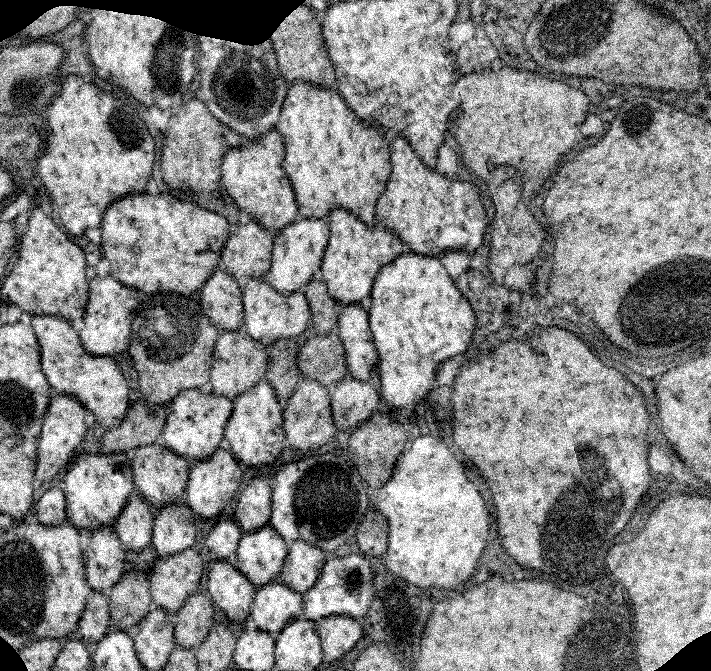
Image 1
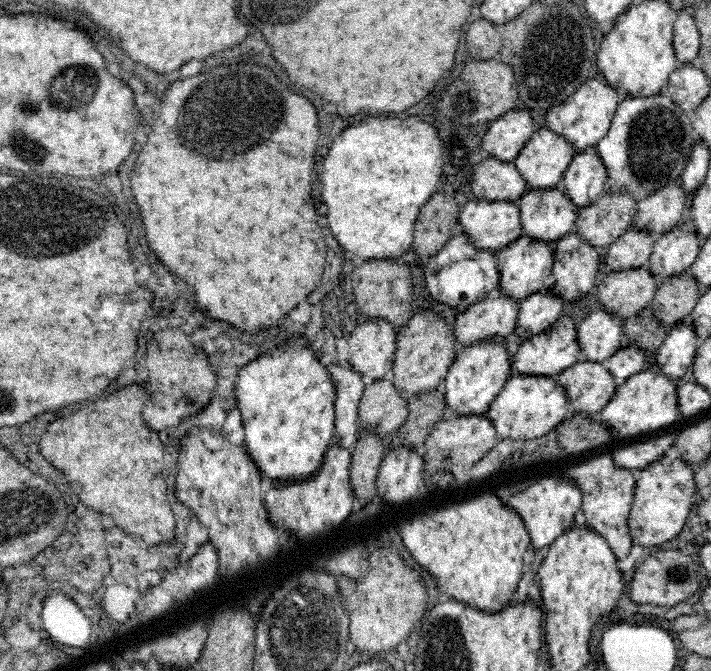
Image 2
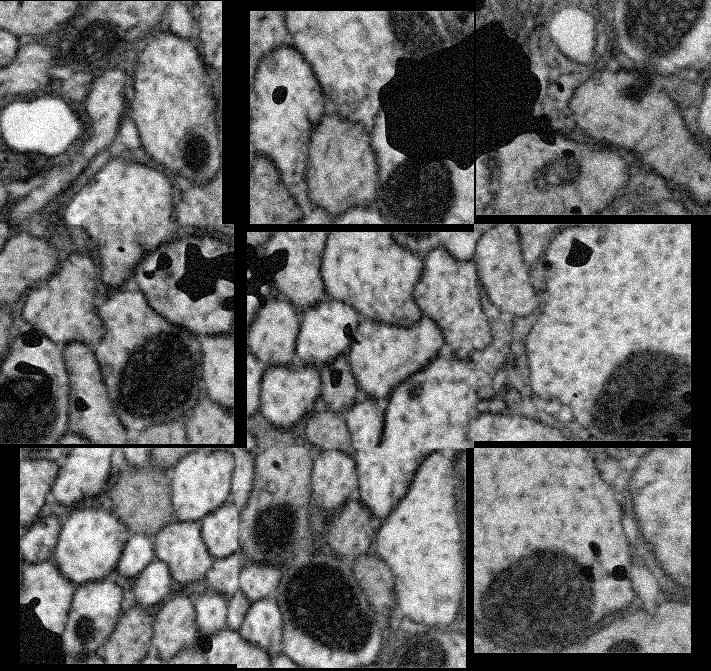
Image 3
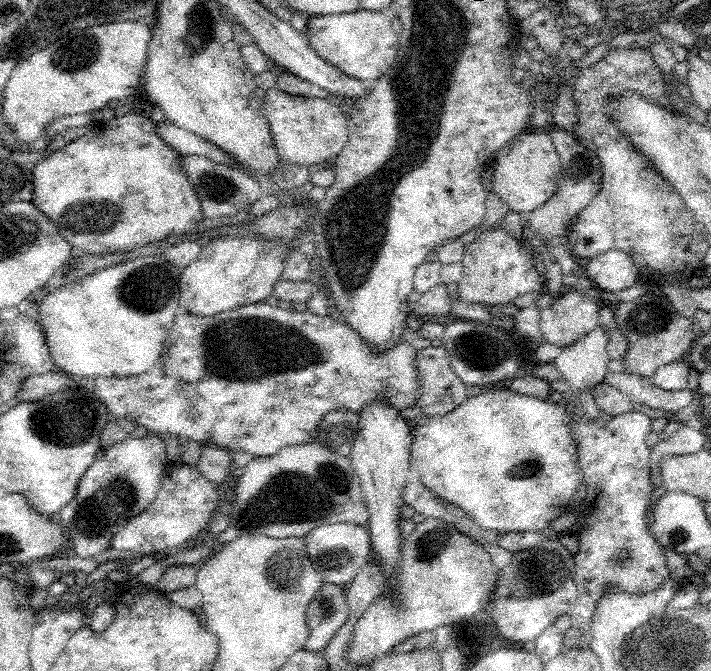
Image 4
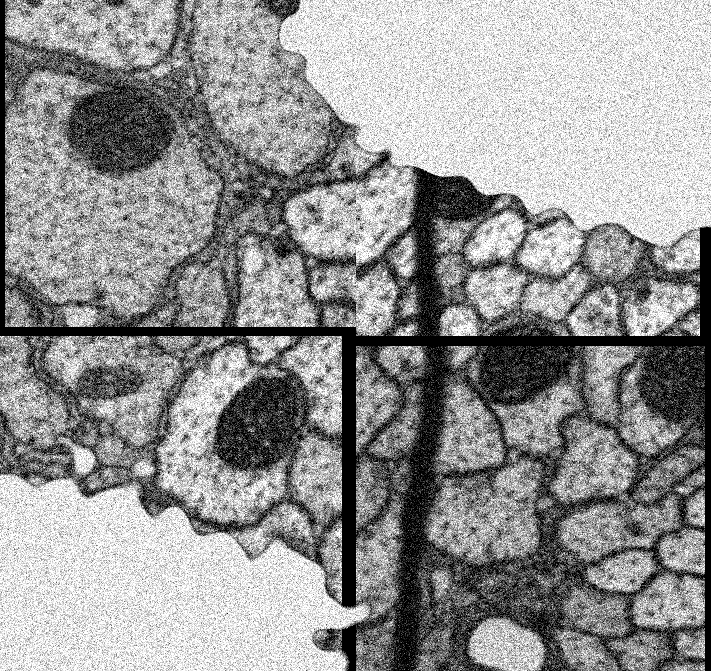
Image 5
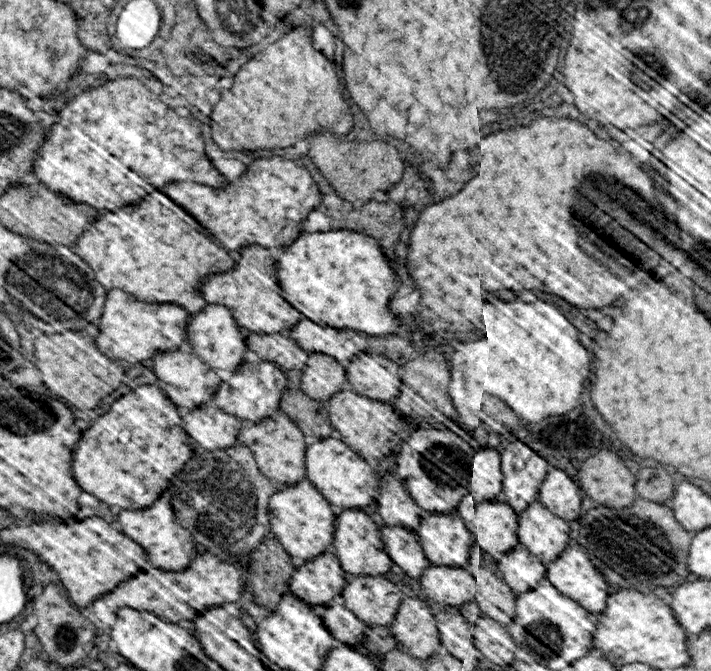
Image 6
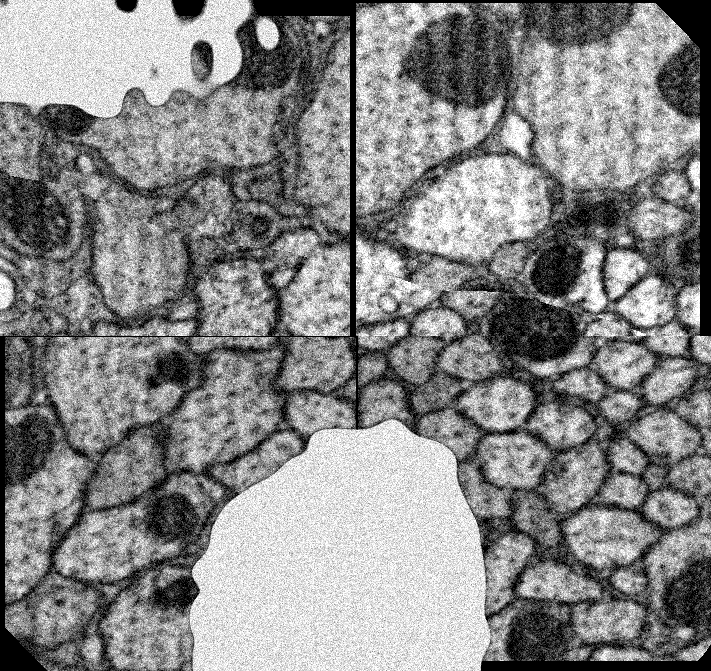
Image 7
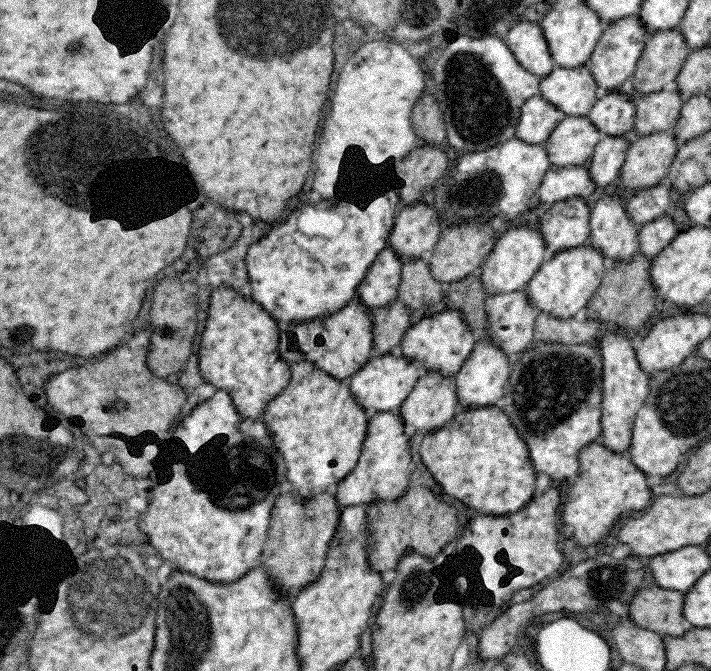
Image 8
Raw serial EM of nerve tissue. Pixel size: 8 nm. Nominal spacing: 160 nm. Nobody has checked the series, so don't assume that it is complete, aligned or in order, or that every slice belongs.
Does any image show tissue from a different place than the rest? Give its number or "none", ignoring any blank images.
4

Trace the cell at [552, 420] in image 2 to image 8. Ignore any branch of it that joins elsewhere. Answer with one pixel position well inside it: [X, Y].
[563, 287]

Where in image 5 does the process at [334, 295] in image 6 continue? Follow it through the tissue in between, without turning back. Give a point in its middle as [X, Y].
[339, 223]

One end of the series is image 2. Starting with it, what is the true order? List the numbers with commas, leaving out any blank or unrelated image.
2, 6, 1, 7, 8, 3, 5

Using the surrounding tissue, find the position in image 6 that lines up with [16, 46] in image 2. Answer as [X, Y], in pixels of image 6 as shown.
[685, 13]

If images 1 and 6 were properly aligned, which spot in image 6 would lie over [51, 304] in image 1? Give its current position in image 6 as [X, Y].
[139, 579]

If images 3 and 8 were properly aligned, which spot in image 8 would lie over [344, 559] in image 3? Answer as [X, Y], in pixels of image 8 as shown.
[446, 128]

